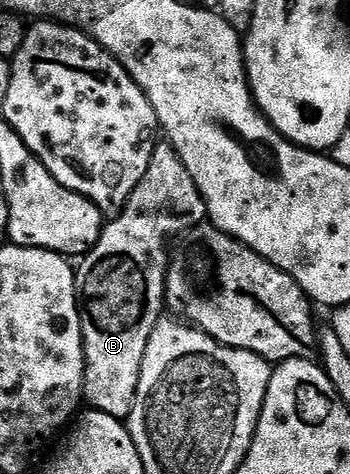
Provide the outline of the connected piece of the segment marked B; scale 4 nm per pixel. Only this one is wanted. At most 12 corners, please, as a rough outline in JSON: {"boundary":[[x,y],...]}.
{"boundary":[[175,147],[77,264],[83,398],[122,421],[165,312],[207,219]]}

